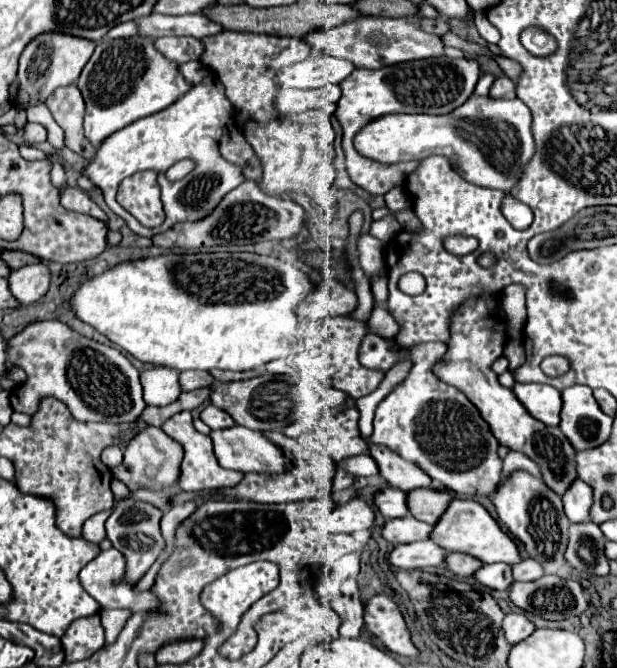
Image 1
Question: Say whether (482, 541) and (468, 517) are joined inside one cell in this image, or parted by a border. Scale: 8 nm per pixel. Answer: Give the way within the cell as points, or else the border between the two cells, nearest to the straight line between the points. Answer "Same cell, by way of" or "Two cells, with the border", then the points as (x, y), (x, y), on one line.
Same cell, by way of (476, 529)

